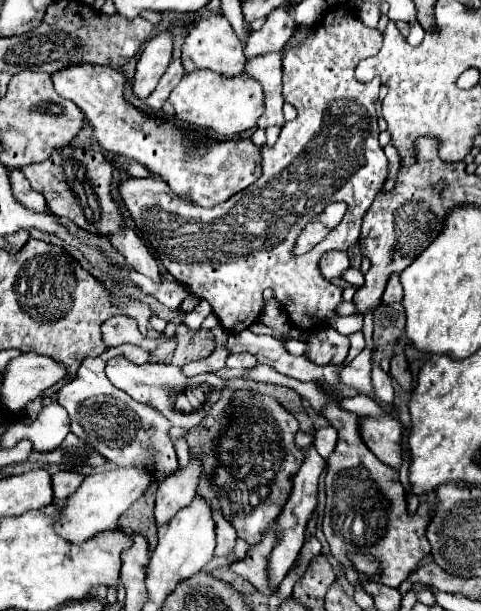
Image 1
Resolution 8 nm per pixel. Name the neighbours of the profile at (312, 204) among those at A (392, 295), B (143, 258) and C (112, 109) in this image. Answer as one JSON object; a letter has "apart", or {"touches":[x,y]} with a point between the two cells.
{"A":"apart","B":{"touches":[139,234]},"C":{"touches":[199,204]}}

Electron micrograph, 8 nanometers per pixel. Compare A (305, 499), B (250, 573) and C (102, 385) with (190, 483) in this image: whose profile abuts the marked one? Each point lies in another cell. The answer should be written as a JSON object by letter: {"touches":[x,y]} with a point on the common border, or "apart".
{"A":"apart","B":"apart","C":{"touches":[168,474]}}

